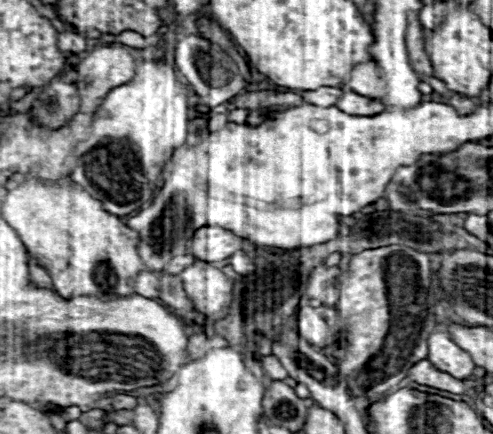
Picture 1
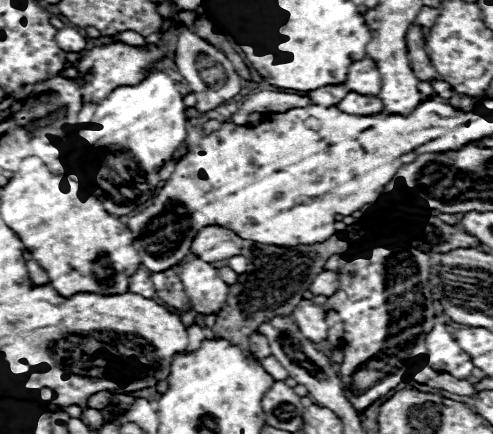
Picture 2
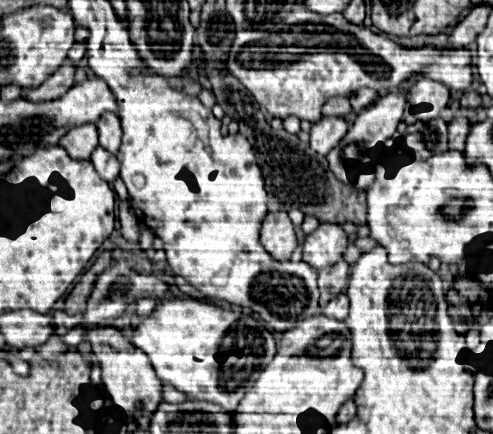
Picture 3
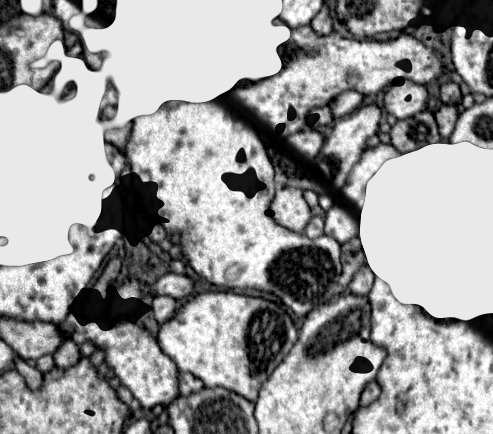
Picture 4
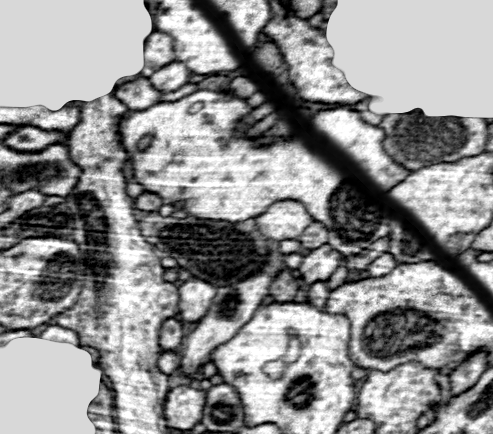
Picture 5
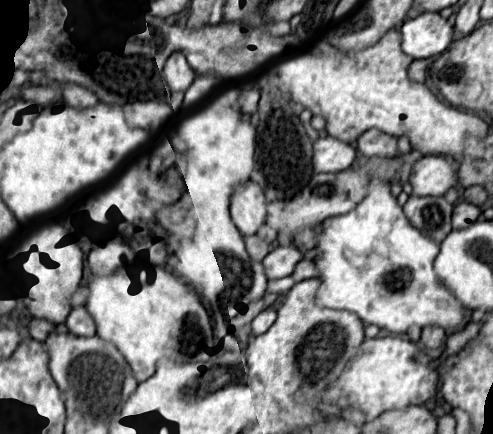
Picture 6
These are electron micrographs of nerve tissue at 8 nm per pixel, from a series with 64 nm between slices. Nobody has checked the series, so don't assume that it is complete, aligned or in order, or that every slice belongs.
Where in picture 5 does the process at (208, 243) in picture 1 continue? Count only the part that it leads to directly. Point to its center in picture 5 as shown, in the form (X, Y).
(284, 220)

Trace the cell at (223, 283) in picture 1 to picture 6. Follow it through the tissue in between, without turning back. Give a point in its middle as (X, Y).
(279, 262)

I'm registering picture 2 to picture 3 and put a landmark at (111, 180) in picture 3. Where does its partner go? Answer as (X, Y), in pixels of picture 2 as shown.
(314, 94)

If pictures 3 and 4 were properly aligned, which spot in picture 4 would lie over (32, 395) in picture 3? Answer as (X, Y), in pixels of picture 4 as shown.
(55, 405)

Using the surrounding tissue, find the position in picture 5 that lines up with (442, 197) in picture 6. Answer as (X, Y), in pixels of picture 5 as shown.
(203, 419)

